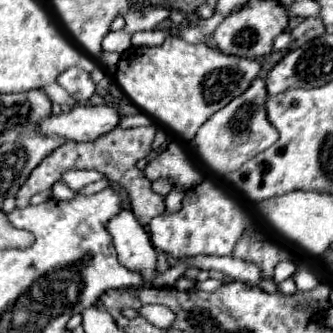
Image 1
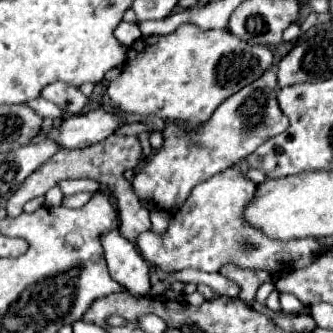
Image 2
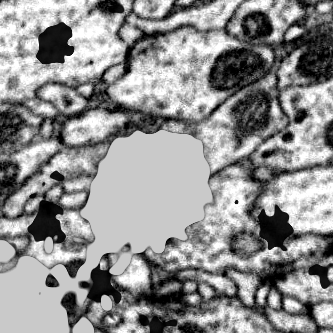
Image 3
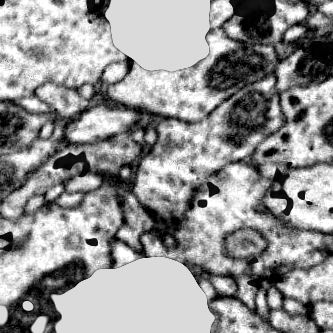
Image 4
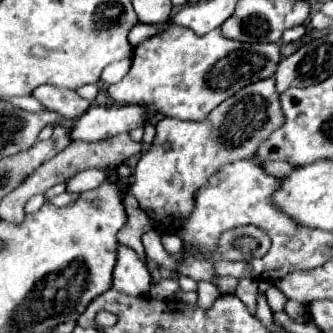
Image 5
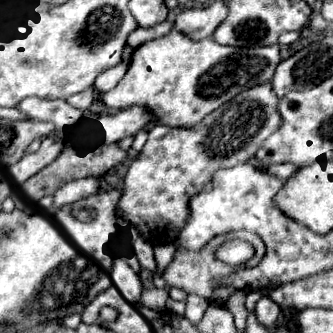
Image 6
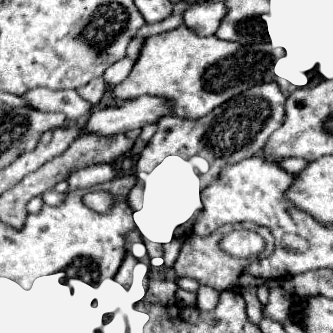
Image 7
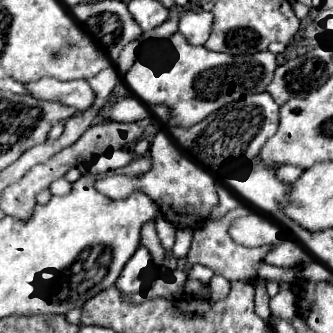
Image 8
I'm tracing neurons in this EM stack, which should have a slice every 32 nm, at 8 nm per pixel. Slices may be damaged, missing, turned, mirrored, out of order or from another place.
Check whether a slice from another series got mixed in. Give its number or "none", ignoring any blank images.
none

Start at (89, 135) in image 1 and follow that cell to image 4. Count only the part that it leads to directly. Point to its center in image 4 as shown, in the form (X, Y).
(98, 124)

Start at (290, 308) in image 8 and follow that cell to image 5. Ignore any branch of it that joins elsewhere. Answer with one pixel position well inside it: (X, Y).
(277, 300)

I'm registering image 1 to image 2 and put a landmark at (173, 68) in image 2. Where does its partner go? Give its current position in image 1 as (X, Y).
(162, 81)

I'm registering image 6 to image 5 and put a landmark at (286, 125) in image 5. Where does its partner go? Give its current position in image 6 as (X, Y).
(282, 129)

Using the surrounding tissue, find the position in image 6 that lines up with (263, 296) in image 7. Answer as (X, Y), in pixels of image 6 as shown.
(252, 307)

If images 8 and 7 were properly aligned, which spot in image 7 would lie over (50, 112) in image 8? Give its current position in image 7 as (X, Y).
(41, 121)

